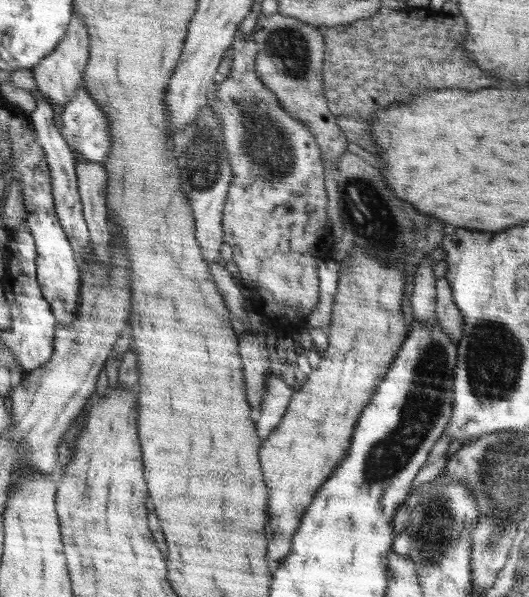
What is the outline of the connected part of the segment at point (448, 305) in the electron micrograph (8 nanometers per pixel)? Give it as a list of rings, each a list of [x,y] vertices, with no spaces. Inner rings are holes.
[[[444,276],[436,281],[436,314],[443,331],[458,344],[463,335],[464,317],[454,302],[450,283]]]

